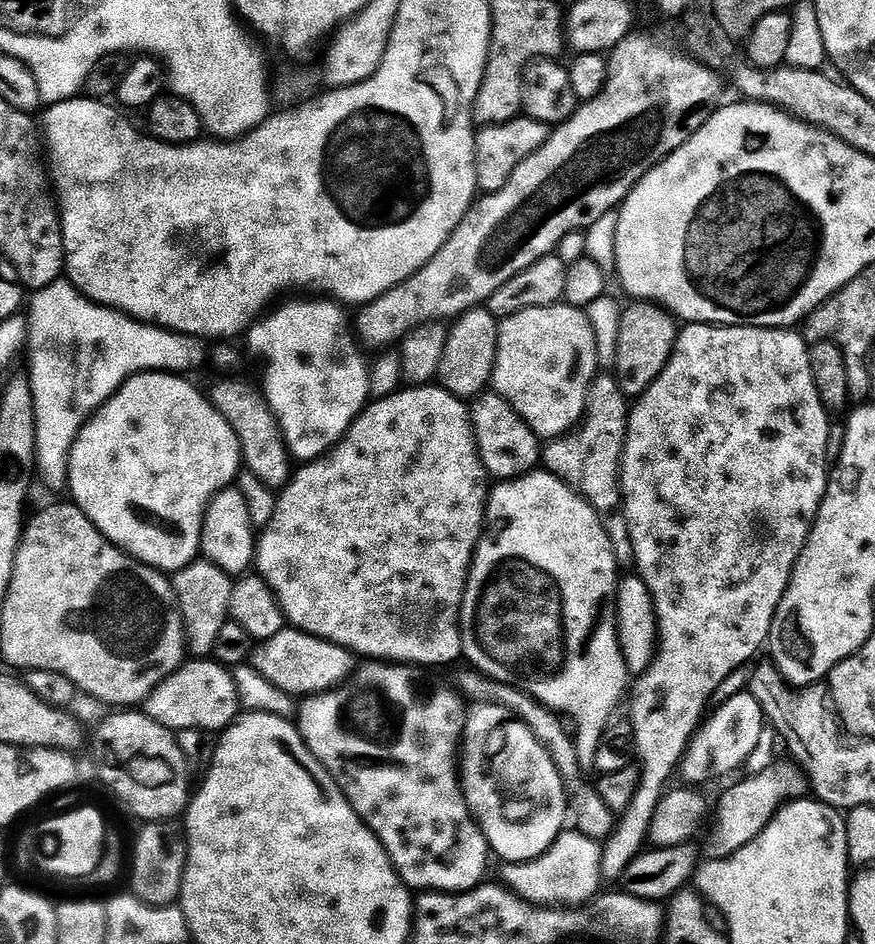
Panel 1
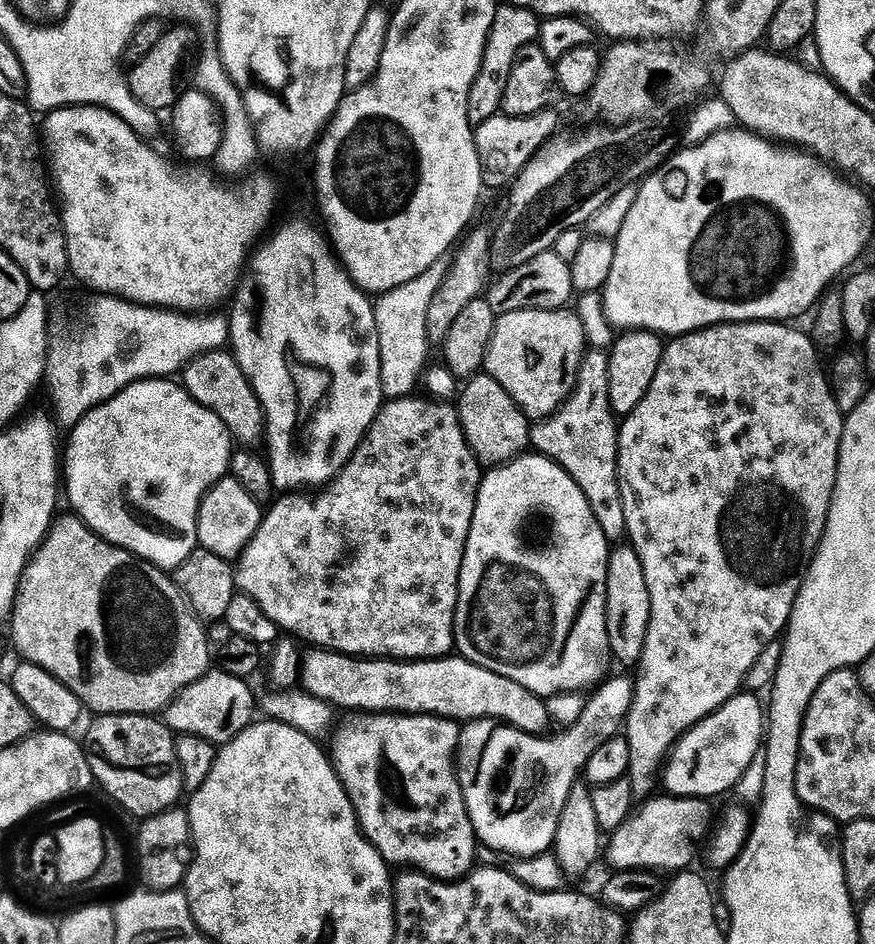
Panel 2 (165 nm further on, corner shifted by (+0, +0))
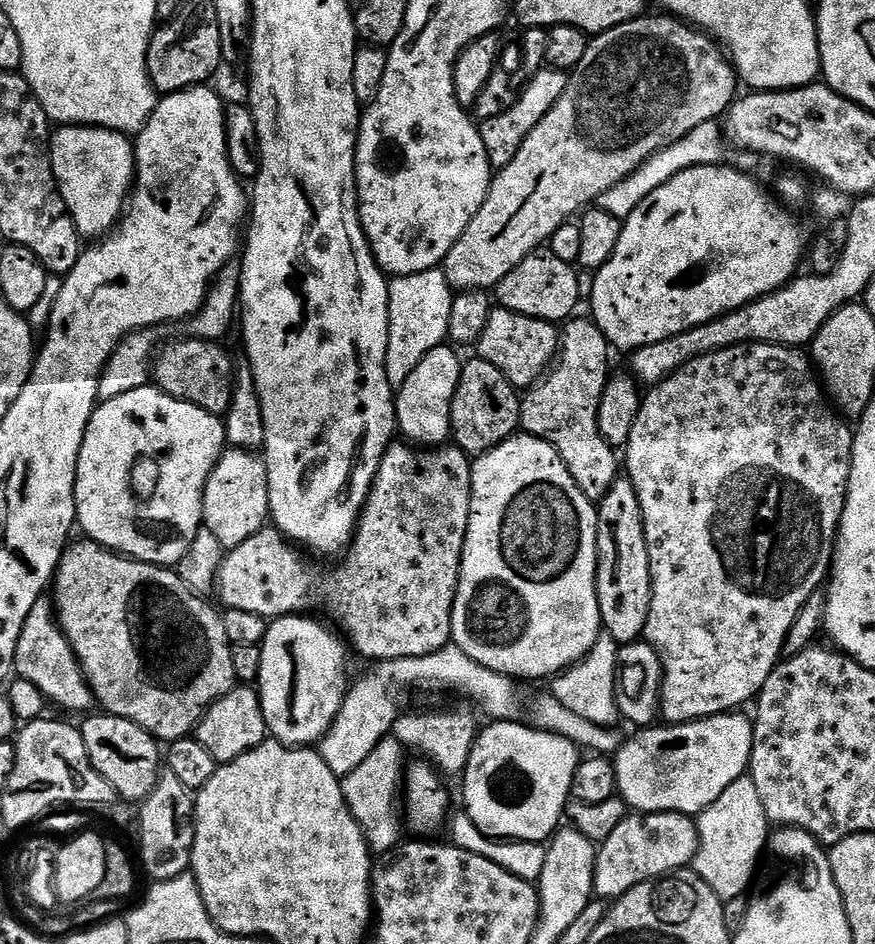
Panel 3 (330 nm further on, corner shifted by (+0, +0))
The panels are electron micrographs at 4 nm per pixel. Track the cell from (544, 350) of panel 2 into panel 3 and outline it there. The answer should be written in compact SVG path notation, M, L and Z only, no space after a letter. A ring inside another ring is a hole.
M496 306L490 314L490 322L486 322L486 330L482 330L478 356L498 366L498 370L502 370L504 377L517 390L528 390L549 371L550 365L557 359L560 338L561 333L555 323L535 320Z

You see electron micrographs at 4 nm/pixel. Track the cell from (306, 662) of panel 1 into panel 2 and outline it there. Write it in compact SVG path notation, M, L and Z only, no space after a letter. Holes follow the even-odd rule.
M312 650L302 660L302 688L307 695L326 700L333 709L353 708L360 714L407 714L409 716L442 716L446 720L471 722L473 720L495 720L517 728L520 732L544 734L549 731L548 706L541 697L534 695L526 686L518 686L494 670L486 670L474 662L452 654L447 658L414 660L405 662L391 658L357 658L342 652Z

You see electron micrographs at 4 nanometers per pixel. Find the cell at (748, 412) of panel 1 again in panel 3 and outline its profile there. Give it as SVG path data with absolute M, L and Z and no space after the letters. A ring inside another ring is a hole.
M738 344L734 348L719 348L716 352L707 352L705 356L695 356L689 364L684 364L672 376L667 376L661 384L649 387L646 395L640 401L638 418L634 418L634 430L630 430L630 438L626 445L628 452L627 479L632 481L636 497L642 510L644 519L644 533L646 534L646 546L650 554L650 574L652 575L652 601L650 602L650 614L648 624L644 628L644 636L647 643L651 644L660 654L660 667L662 669L662 683L660 686L661 717L665 716L669 725L689 724L692 720L705 720L707 716L722 716L731 713L739 704L752 700L768 684L768 679L773 679L777 664L782 659L784 643L802 610L802 606L825 583L830 572L832 549L836 542L836 533L840 530L840 519L844 513L844 499L848 493L848 479L850 478L850 466L852 465L852 437L851 427L843 424L845 421L838 415L837 409L830 403L809 357L803 351L794 348L783 348L777 344Z

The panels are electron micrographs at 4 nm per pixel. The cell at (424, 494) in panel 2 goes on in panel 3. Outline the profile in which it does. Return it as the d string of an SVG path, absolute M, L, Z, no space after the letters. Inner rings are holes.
M403 443L388 445L372 484L372 493L356 521L356 530L346 552L348 561L341 568L311 564L307 560L309 557L283 532L265 526L258 534L246 538L242 546L225 555L218 581L218 597L224 603L223 607L250 610L250 614L265 618L295 616L312 610L308 608L325 608L340 623L339 631L351 651L371 662L418 658L434 654L449 644L452 607L470 522L473 461L468 453L455 446L413 447L411 443Z

